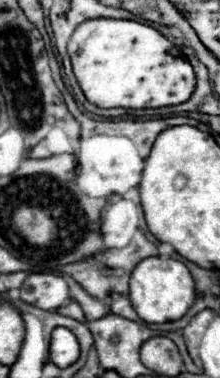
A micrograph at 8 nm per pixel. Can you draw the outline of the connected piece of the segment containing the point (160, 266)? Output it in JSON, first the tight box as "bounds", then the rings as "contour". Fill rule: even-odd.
{"bounds":[129,256,195,324],"contour":[[[159,256],[145,258],[131,272],[129,300],[135,308],[135,312],[139,314],[139,318],[145,320],[147,324],[163,324],[163,322],[179,320],[195,300],[193,278],[187,270],[187,266],[179,260],[159,258]]]}

